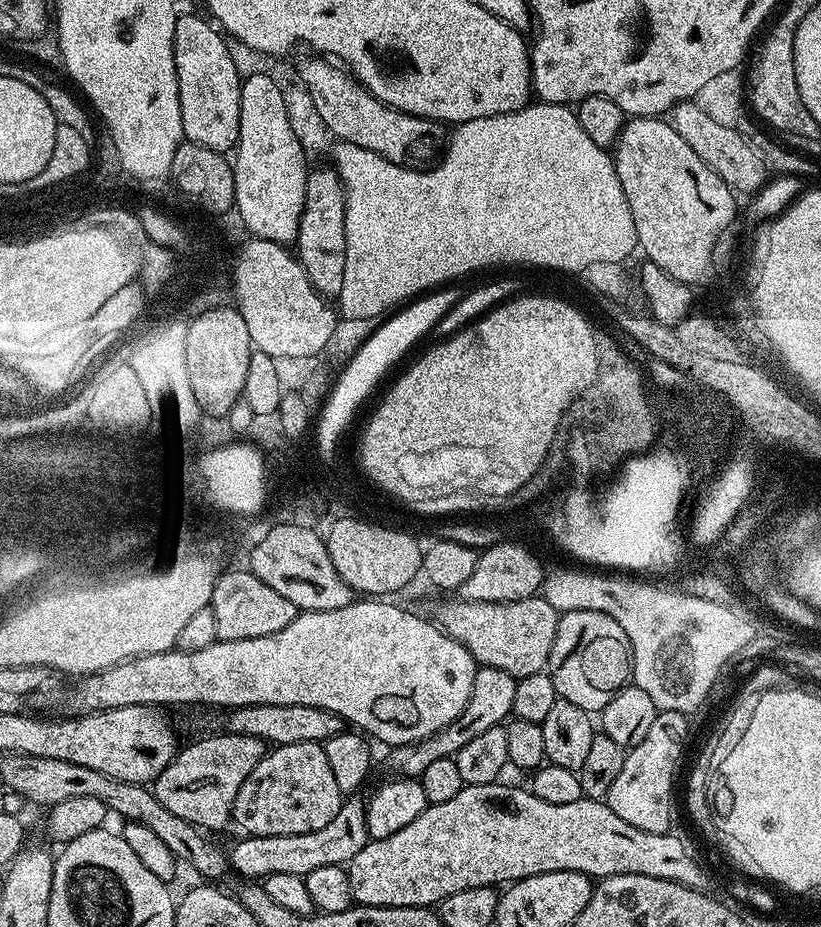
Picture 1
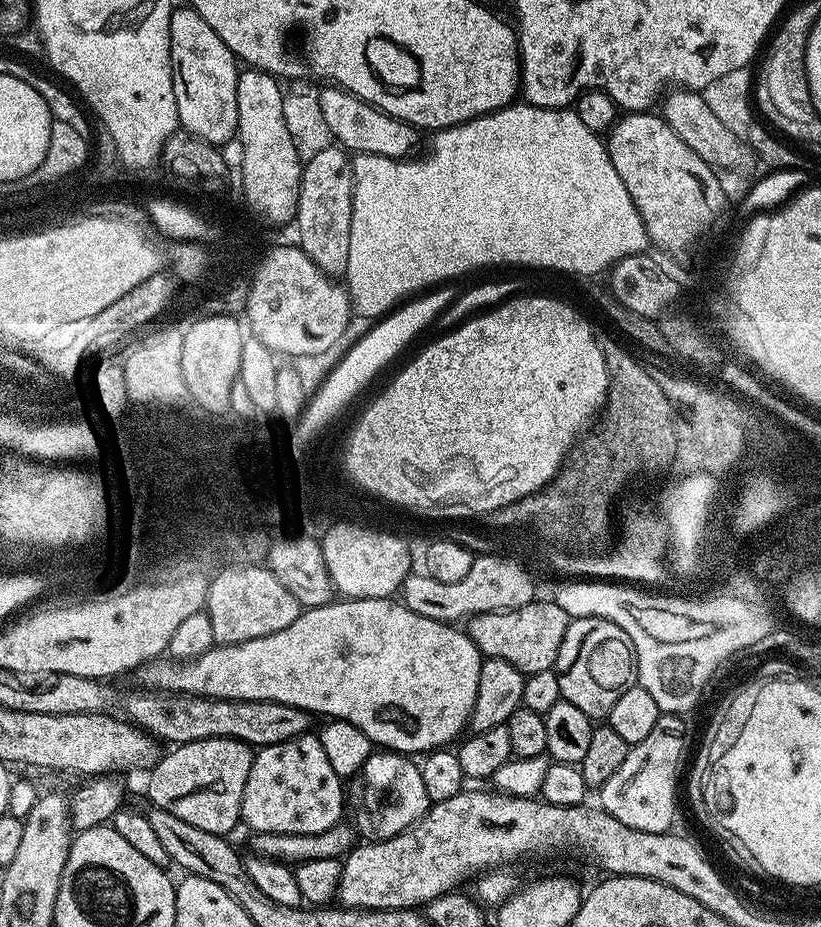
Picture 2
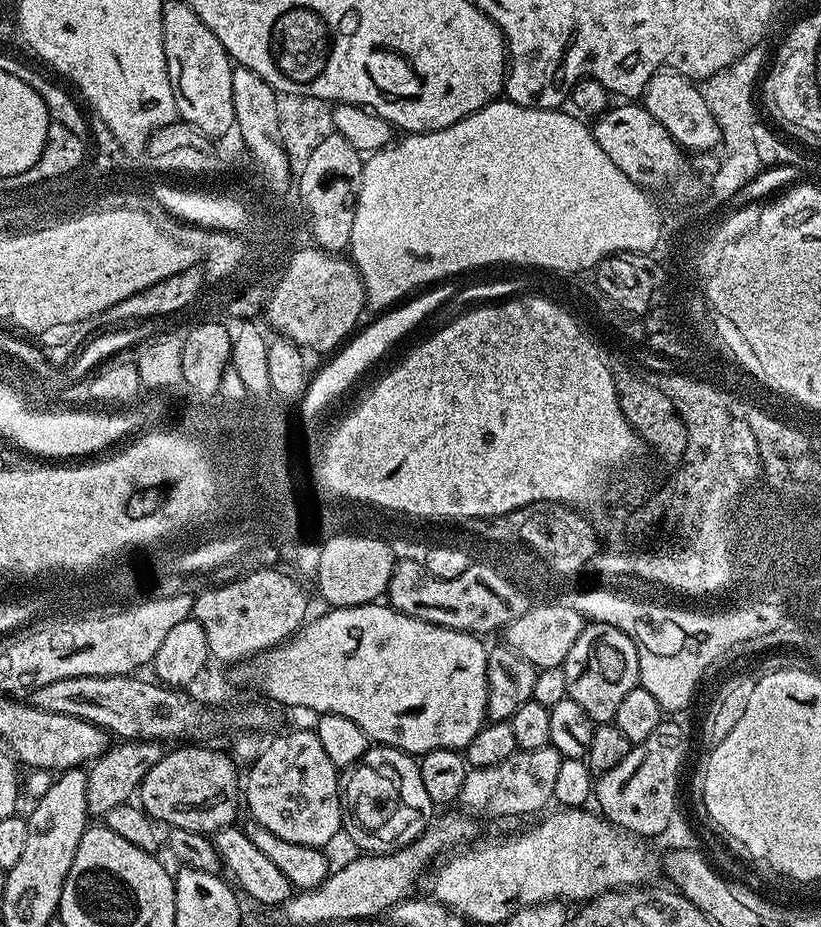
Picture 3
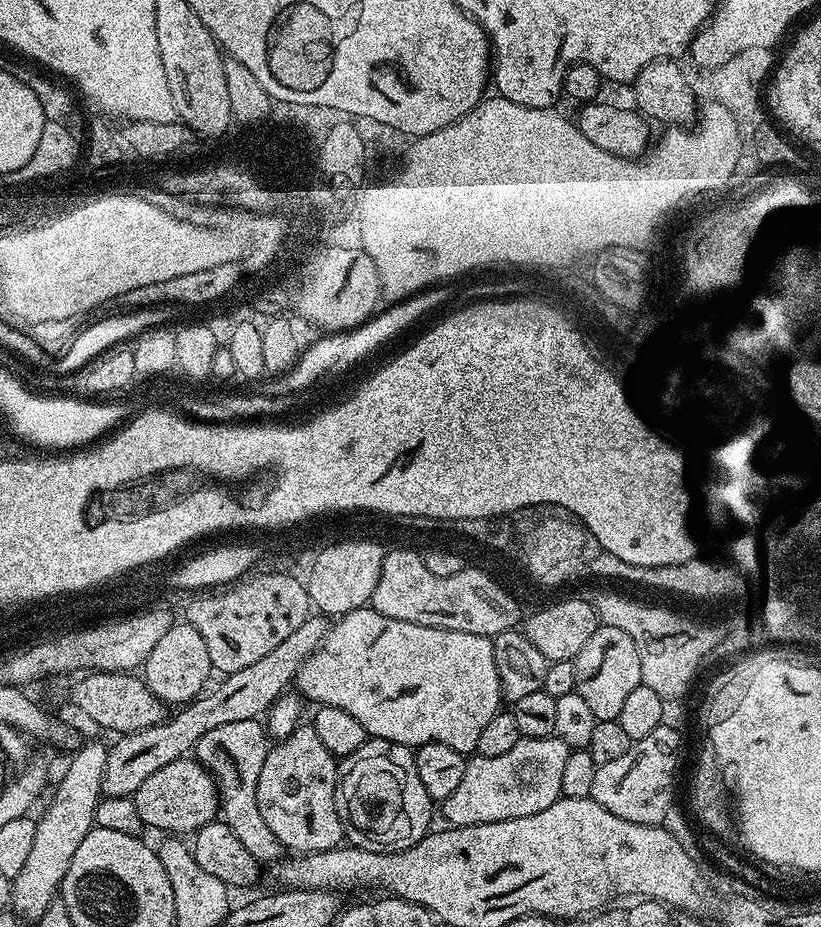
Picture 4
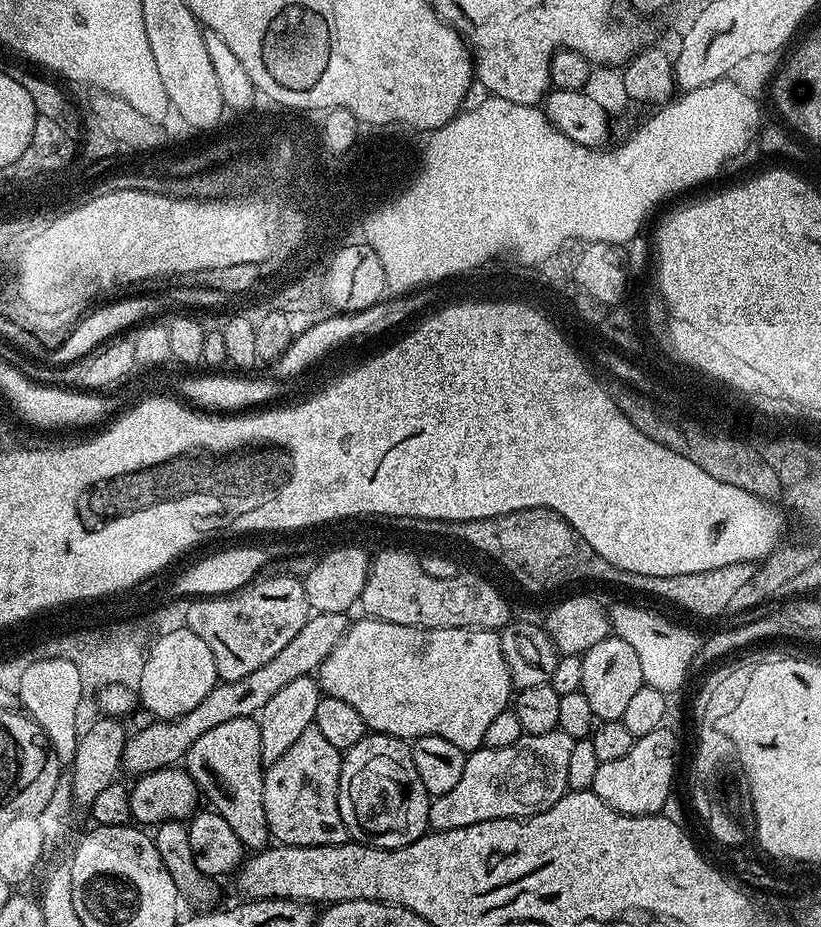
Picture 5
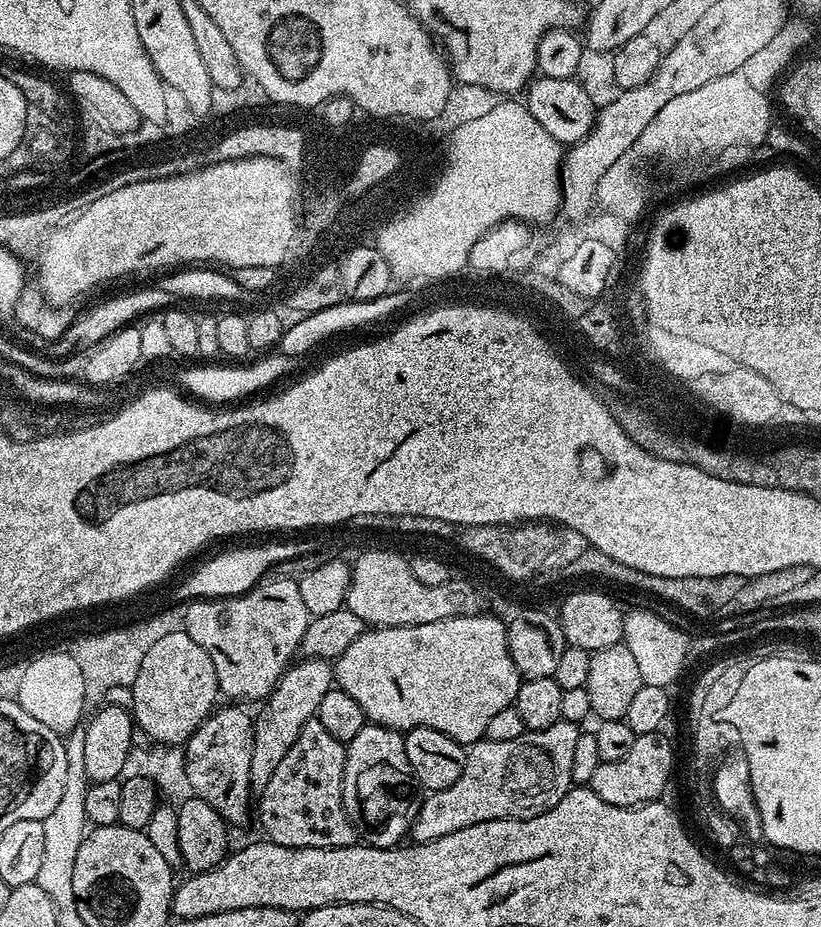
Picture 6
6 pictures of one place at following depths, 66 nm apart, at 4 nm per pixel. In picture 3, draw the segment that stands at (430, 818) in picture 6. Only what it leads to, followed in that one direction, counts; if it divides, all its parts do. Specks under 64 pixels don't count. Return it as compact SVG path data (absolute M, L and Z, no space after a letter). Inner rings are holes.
M551 746L538 750L517 750L498 762L498 766L473 768L462 782L459 807L473 817L480 816L528 816L539 808L547 809L554 792L554 781L561 762L558 749Z

